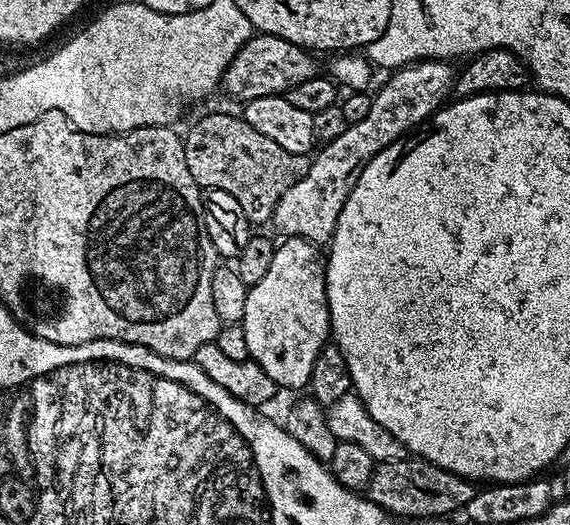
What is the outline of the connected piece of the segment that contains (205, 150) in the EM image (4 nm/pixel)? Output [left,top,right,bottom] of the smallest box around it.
[183,114,311,225]

